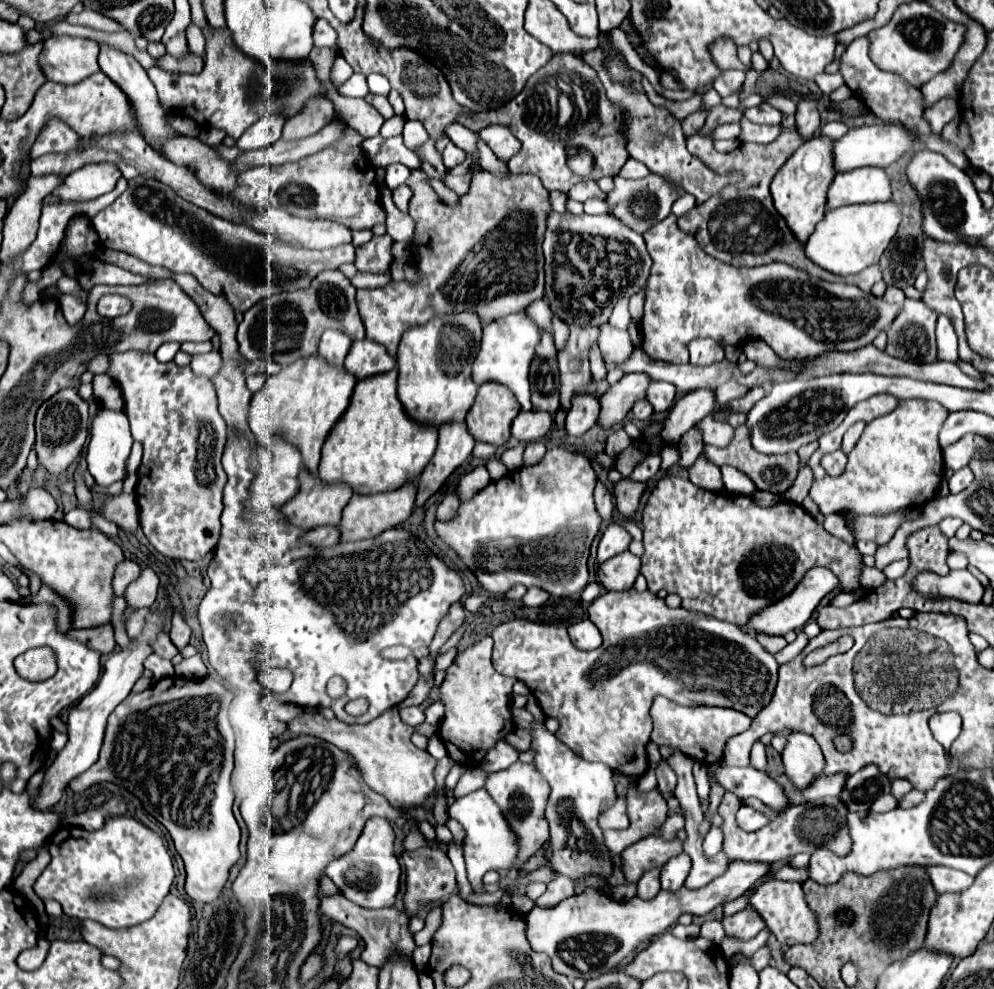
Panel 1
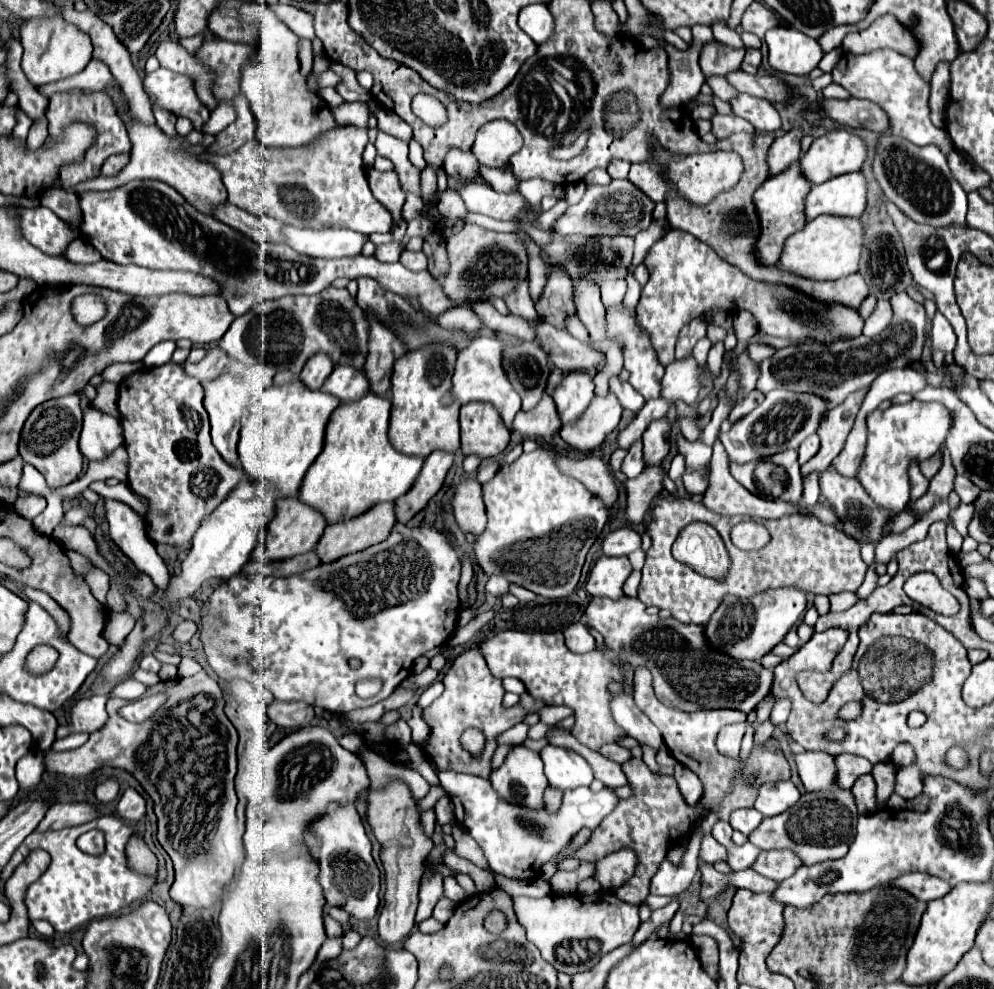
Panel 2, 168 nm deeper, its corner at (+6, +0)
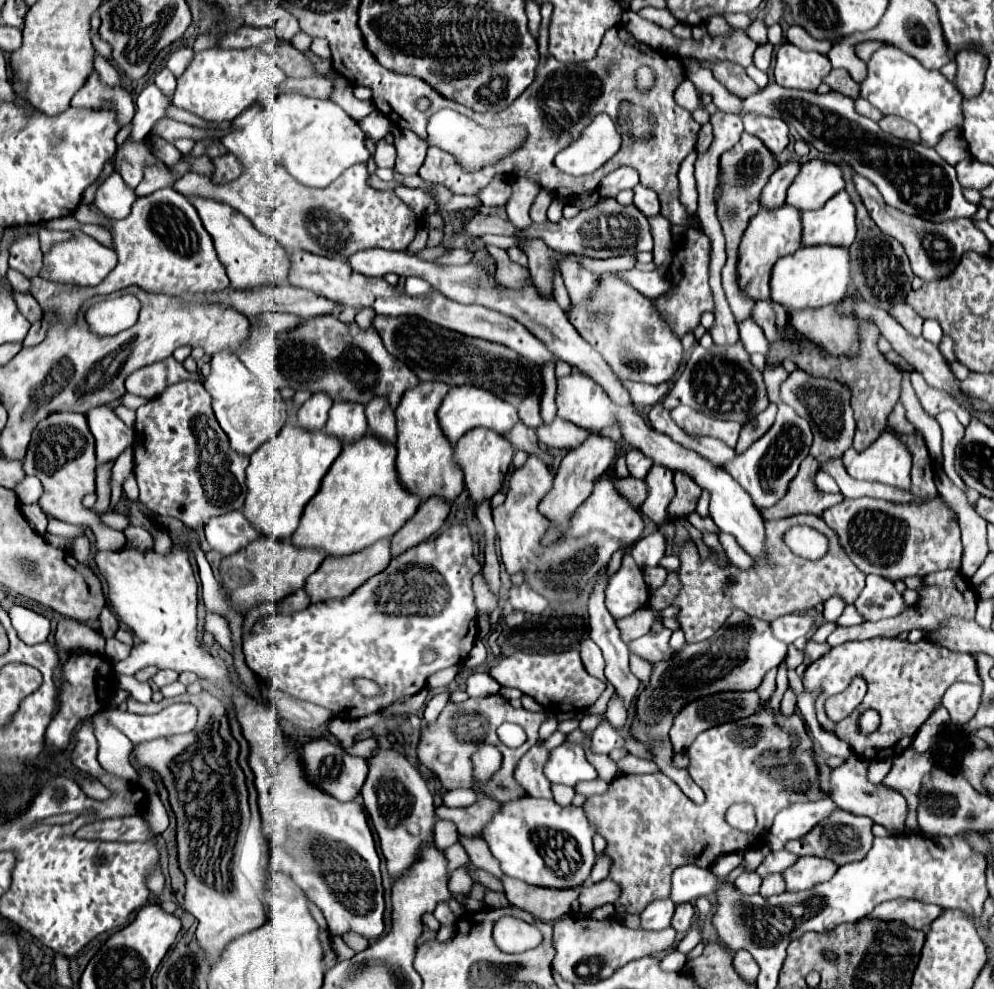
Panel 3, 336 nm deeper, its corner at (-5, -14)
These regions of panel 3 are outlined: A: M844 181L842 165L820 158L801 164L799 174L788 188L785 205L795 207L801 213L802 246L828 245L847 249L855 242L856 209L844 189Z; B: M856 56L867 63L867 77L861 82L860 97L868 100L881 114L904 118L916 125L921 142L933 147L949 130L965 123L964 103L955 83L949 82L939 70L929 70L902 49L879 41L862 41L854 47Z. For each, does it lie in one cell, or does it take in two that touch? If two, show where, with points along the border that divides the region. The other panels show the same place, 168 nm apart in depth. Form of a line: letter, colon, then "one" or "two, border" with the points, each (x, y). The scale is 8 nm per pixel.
A: two, border (843, 189), (832, 195), (819, 207), (801, 213)
B: two, border (887, 45), (880, 46), (869, 57), (867, 62)

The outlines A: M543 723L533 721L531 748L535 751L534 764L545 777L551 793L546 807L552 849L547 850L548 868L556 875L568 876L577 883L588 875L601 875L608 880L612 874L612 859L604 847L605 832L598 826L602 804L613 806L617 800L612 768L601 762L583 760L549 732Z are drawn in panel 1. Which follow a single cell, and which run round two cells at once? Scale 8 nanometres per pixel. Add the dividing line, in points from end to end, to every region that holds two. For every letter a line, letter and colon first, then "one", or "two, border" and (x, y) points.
A: one

